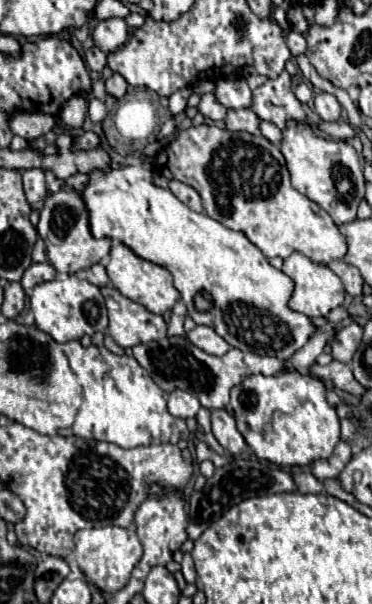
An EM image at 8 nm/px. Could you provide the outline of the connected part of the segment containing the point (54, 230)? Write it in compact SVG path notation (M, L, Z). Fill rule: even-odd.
M73 188L47 196L45 206L41 210L37 230L45 242L49 264L55 266L57 272L75 274L79 270L85 270L85 268L101 262L105 256L109 256L111 242L109 240L97 240L91 236L85 204L83 204L79 192L75 192Z

